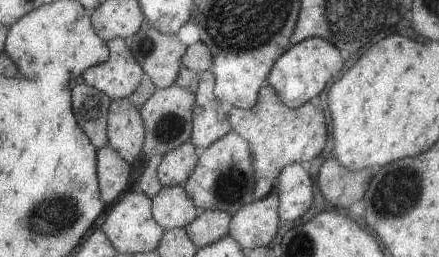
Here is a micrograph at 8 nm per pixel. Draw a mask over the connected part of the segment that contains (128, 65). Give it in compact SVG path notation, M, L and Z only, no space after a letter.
M113 38L106 44L107 61L88 67L81 72L80 77L110 100L126 98L140 84L144 71L131 55L126 39Z

